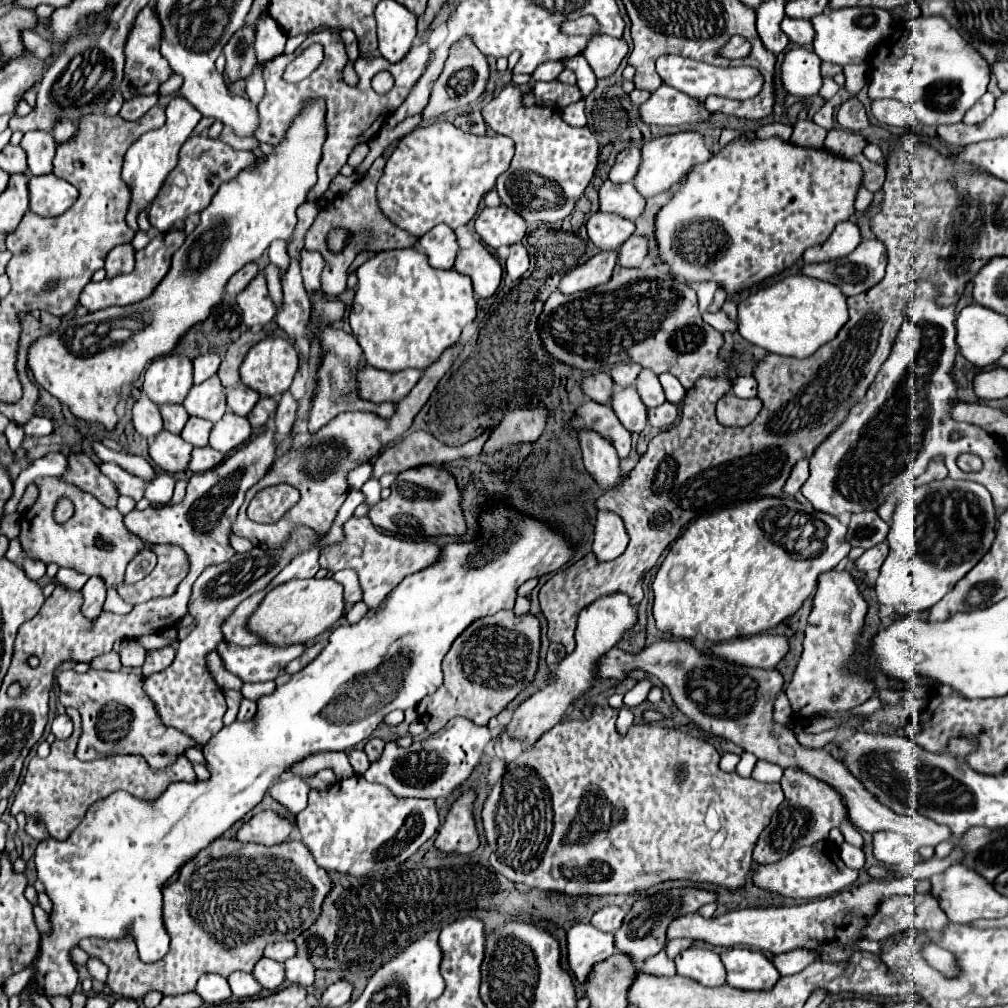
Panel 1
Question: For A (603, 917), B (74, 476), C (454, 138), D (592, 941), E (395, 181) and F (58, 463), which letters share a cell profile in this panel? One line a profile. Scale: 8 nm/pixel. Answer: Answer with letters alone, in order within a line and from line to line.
A
B
C E
D
F

